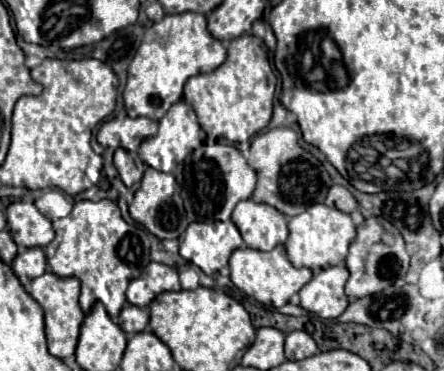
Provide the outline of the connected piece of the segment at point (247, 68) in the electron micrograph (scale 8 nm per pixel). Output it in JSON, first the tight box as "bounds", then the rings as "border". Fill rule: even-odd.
{"bounds":[183,35,277,143],"border":[[[241,35],[229,43],[227,59],[221,67],[195,75],[185,83],[183,101],[195,109],[199,125],[209,139],[223,137],[229,143],[243,143],[267,127],[275,87],[277,77],[269,65],[265,43],[259,37]]]}

